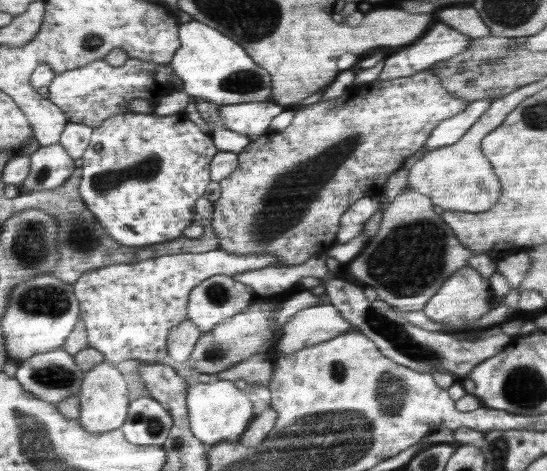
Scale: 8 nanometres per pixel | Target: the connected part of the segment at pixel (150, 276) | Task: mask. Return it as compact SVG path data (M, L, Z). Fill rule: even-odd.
M215 249L205 253L178 253L157 257L157 259L145 259L139 263L131 263L131 265L111 265L105 269L85 273L72 284L80 308L79 317L85 323L88 335L88 347L83 347L79 353L73 355L75 364L81 371L87 373L104 361L113 365L127 361L127 359L149 361L149 364L159 363L168 355L169 331L187 317L188 298L196 285L203 283L203 280L209 277L239 276L247 271L256 271L271 266L277 267L278 262L270 256L233 256L232 253Z

